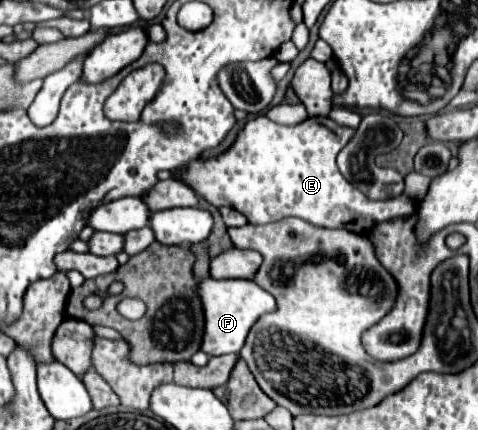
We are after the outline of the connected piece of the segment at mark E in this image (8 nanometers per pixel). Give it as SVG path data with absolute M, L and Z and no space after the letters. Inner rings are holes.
M256 116L242 126L234 144L226 152L206 160L202 158L192 160L180 172L180 180L188 184L190 188L194 188L196 194L204 198L208 204L216 208L230 206L242 212L252 224L268 224L288 216L298 216L316 226L348 228L352 232L368 234L368 230L378 222L414 214L418 200L412 200L408 196L398 196L384 202L372 202L372 200L366 200L366 196L362 196L362 192L340 174L336 166L336 154L344 148L344 144L348 144L352 134L354 134L352 128L338 126L330 118L308 118L298 126L280 126L268 120L266 116Z

